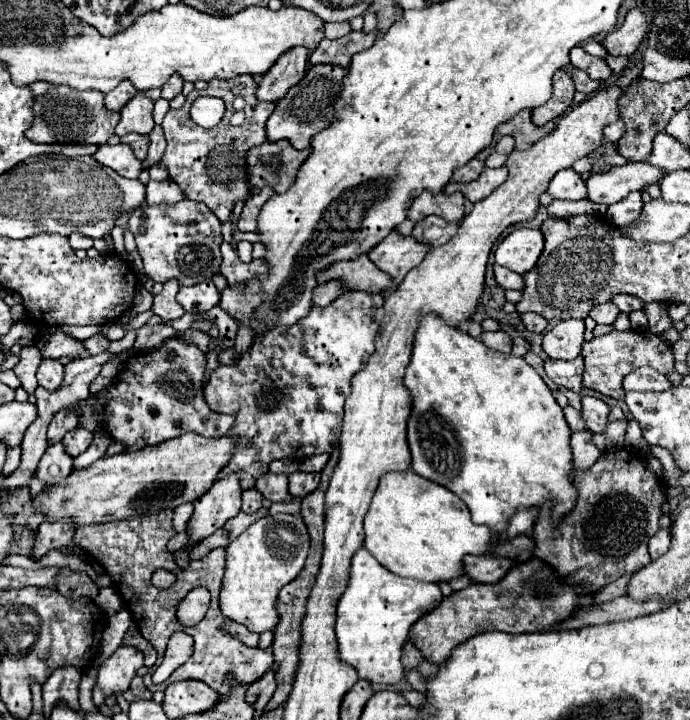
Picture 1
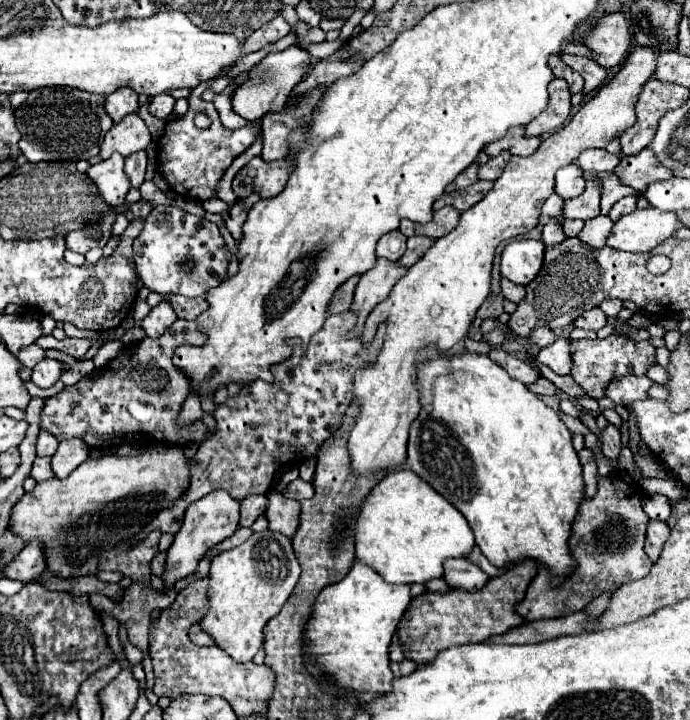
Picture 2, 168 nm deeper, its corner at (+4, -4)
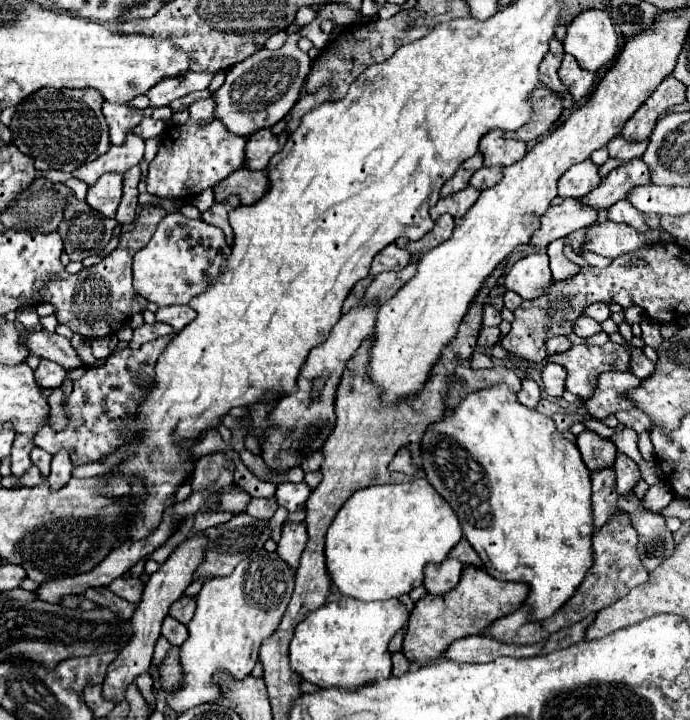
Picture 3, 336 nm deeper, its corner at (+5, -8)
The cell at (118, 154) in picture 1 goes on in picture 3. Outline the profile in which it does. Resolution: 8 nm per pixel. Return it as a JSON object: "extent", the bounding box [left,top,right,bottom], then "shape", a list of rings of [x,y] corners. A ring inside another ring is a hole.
{"extent":[87,174,121,218],"shape":[[[105,174],[95,186],[87,190],[87,202],[103,216],[115,218],[121,200],[121,174]]]}

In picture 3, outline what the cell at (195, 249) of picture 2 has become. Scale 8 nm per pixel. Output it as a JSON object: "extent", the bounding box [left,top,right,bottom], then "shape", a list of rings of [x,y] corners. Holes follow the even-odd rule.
{"extent":[133,212,231,306],"shape":[[[181,212],[167,214],[153,234],[151,242],[135,254],[133,260],[133,288],[145,300],[161,306],[189,304],[189,300],[207,290],[211,282],[221,274],[221,266],[227,260],[231,246],[227,246],[219,228],[205,224],[203,220],[189,220]]]}

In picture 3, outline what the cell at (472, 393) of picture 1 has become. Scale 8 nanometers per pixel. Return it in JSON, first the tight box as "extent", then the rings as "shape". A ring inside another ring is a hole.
{"extent":[421,384,595,620],"shape":[[[497,384],[495,388],[469,394],[441,422],[427,428],[421,450],[423,450],[423,454],[421,454],[423,468],[427,472],[429,484],[451,504],[451,508],[459,516],[459,522],[463,526],[463,534],[469,540],[469,544],[475,548],[479,558],[483,560],[483,568],[497,580],[511,580],[511,582],[529,584],[531,592],[529,592],[525,604],[531,608],[531,620],[545,620],[547,616],[553,616],[575,594],[575,588],[579,588],[579,584],[583,582],[583,576],[591,568],[591,536],[595,532],[593,520],[591,520],[591,472],[583,464],[577,446],[563,438],[563,434],[555,428],[551,418],[539,414],[537,410],[525,408],[523,404],[517,402],[517,396],[505,384]]]}

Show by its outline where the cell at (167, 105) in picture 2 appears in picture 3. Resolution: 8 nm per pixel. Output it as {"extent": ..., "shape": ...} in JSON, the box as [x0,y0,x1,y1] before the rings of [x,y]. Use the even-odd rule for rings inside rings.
{"extent":[133,116,165,140],"shape":[[[147,116],[139,126],[133,128],[133,132],[135,132],[137,136],[141,136],[143,140],[155,138],[155,136],[159,136],[163,130],[165,130],[165,122],[163,122],[163,120],[153,120],[151,116]]]}

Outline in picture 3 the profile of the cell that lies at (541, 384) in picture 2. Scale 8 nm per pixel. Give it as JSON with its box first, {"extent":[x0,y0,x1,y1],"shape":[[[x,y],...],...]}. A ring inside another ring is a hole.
{"extent":[517,380,541,408],"shape":[[[523,380],[523,386],[521,386],[521,392],[517,394],[517,400],[527,406],[527,408],[535,408],[539,404],[539,398],[541,398],[541,390],[537,386],[535,380]]]}

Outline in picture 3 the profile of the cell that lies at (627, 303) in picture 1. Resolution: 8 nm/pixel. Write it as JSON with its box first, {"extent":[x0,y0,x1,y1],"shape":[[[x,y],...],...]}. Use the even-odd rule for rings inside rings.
{"extent":[585,302,611,322],"shape":[[[597,302],[597,304],[591,304],[591,306],[587,306],[587,310],[585,310],[585,316],[591,316],[593,320],[597,320],[597,322],[603,322],[603,320],[607,320],[607,318],[611,316],[611,312],[609,312],[607,304],[603,304],[603,302]]]}

